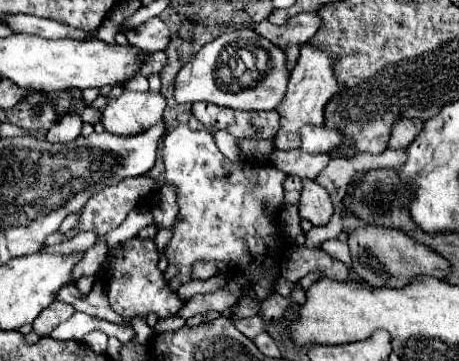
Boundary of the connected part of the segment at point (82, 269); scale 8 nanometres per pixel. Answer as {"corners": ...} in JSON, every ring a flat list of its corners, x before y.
{"corners":[[104,236,97,238,96,244,86,251,83,259,74,267,71,274,73,281,77,281,83,276,94,275,100,269,105,260,105,254,109,250,104,244]]}

